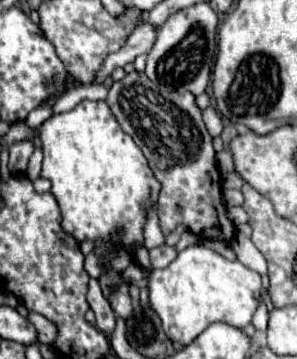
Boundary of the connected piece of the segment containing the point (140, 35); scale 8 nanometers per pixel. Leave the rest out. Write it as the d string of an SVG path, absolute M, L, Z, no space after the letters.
M145 17L141 23L137 23L137 25L133 27L127 43L125 43L117 53L111 53L111 55L105 59L101 71L97 73L95 83L103 83L105 77L109 77L115 67L123 67L123 65L127 65L127 63L133 63L137 55L149 53L151 45L155 43L155 33L157 33L157 29L155 29L155 25L151 25L151 23L147 21L147 17Z

